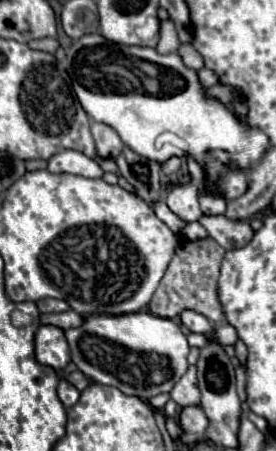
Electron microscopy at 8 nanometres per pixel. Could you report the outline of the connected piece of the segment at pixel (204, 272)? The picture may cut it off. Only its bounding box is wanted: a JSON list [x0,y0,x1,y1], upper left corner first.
[148,240,226,324]

